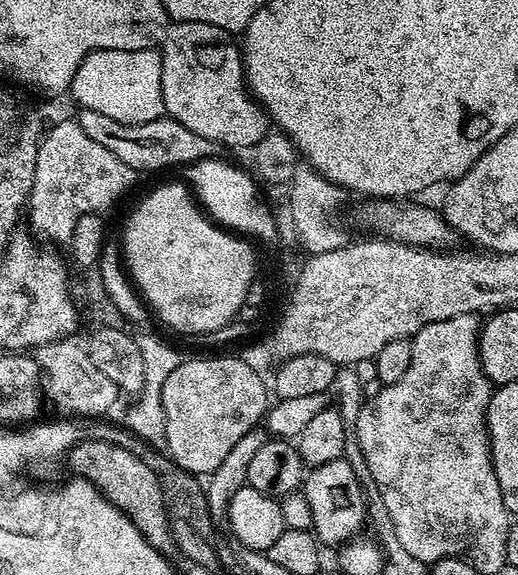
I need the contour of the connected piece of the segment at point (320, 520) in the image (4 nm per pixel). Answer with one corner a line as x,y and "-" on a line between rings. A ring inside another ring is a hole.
341,459
311,466
307,470
302,492
306,503
310,503
312,516
311,532
316,534
321,546
340,547
345,542
352,540
359,534
360,528
365,528
365,499
363,489
354,475
350,463

